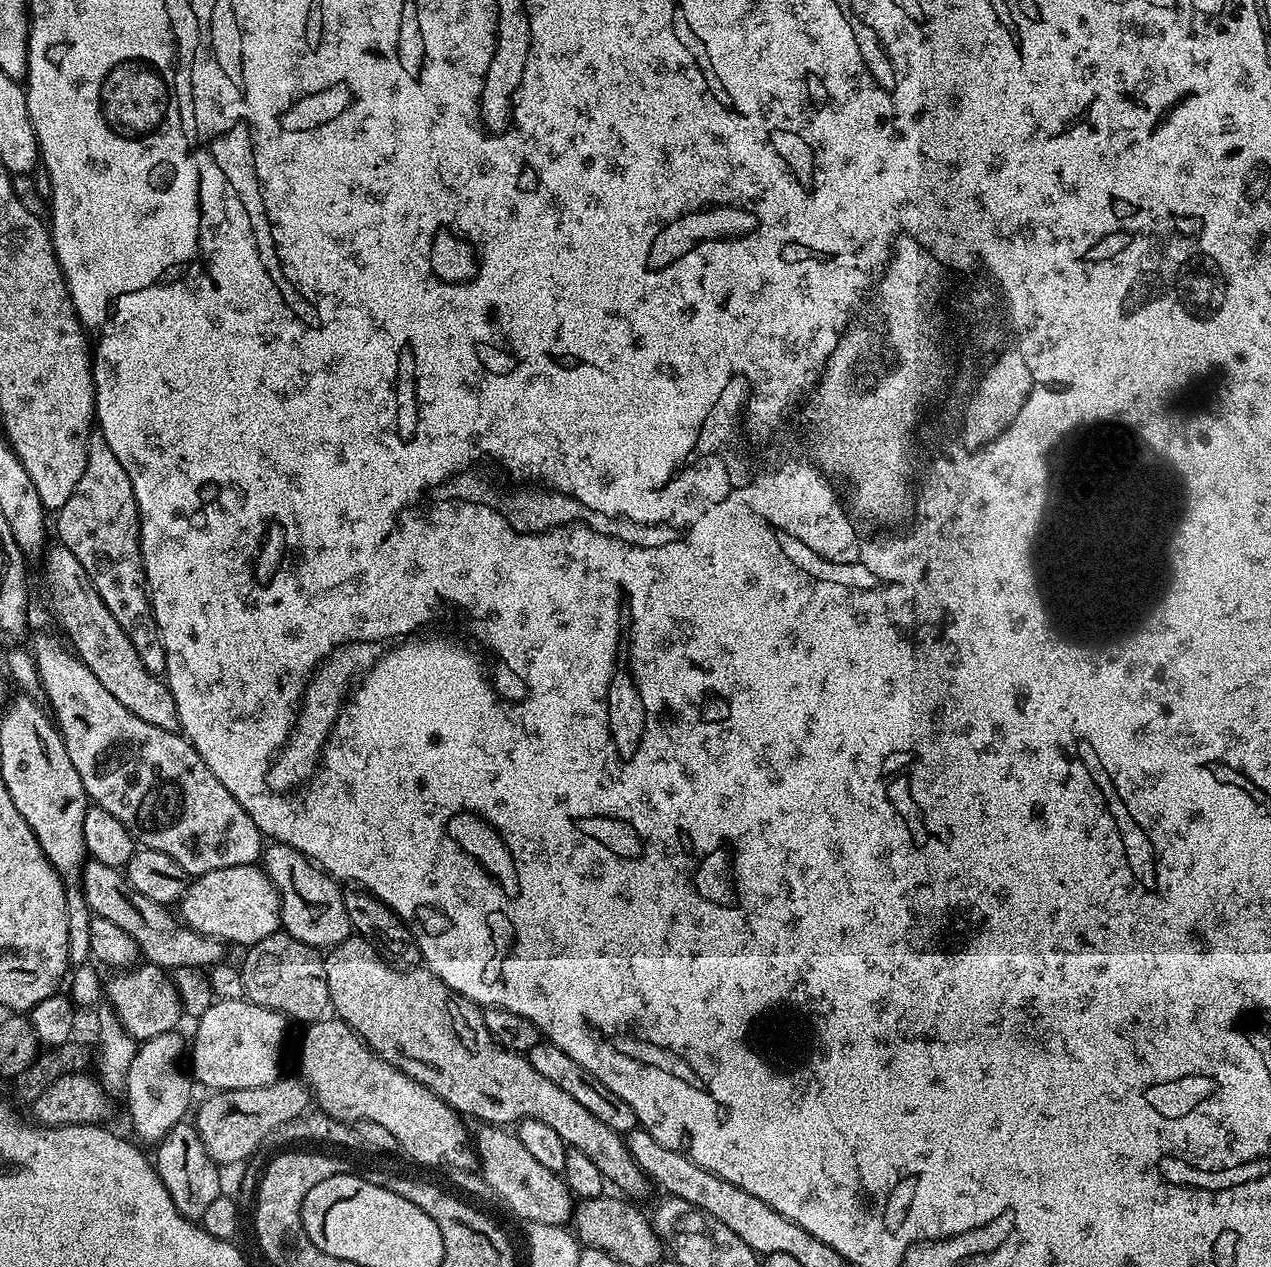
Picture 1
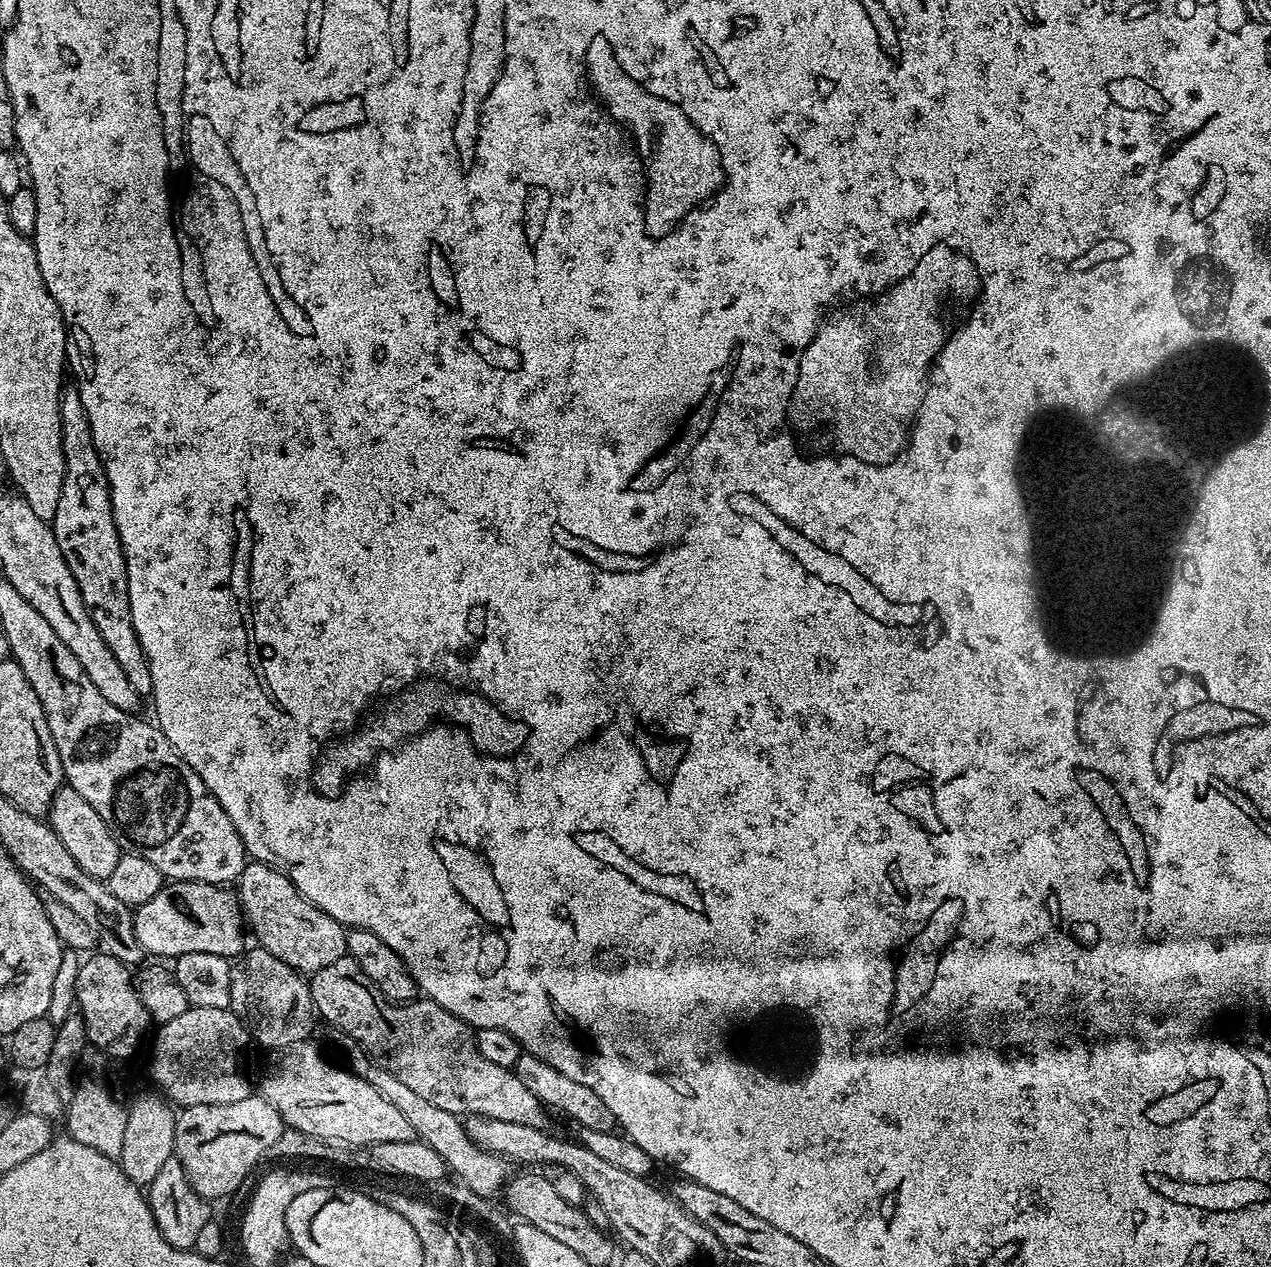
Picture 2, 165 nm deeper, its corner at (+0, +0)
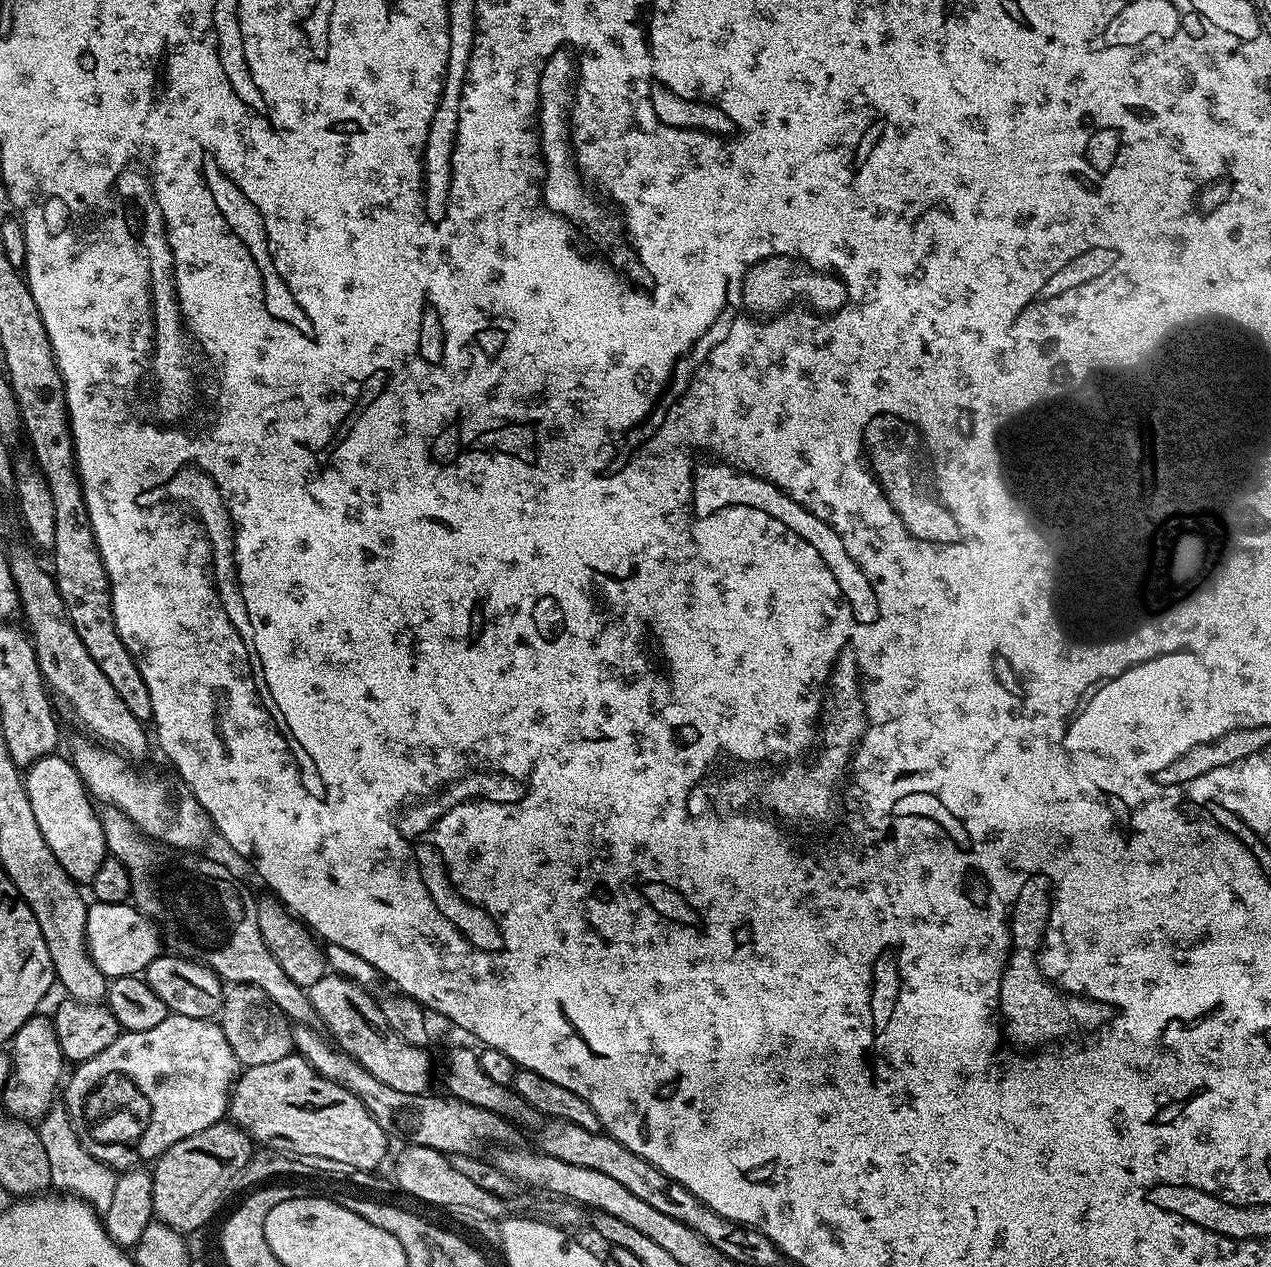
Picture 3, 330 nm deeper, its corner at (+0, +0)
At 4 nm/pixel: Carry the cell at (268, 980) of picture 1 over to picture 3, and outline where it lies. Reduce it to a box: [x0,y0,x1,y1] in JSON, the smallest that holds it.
[218,984,293,1068]

